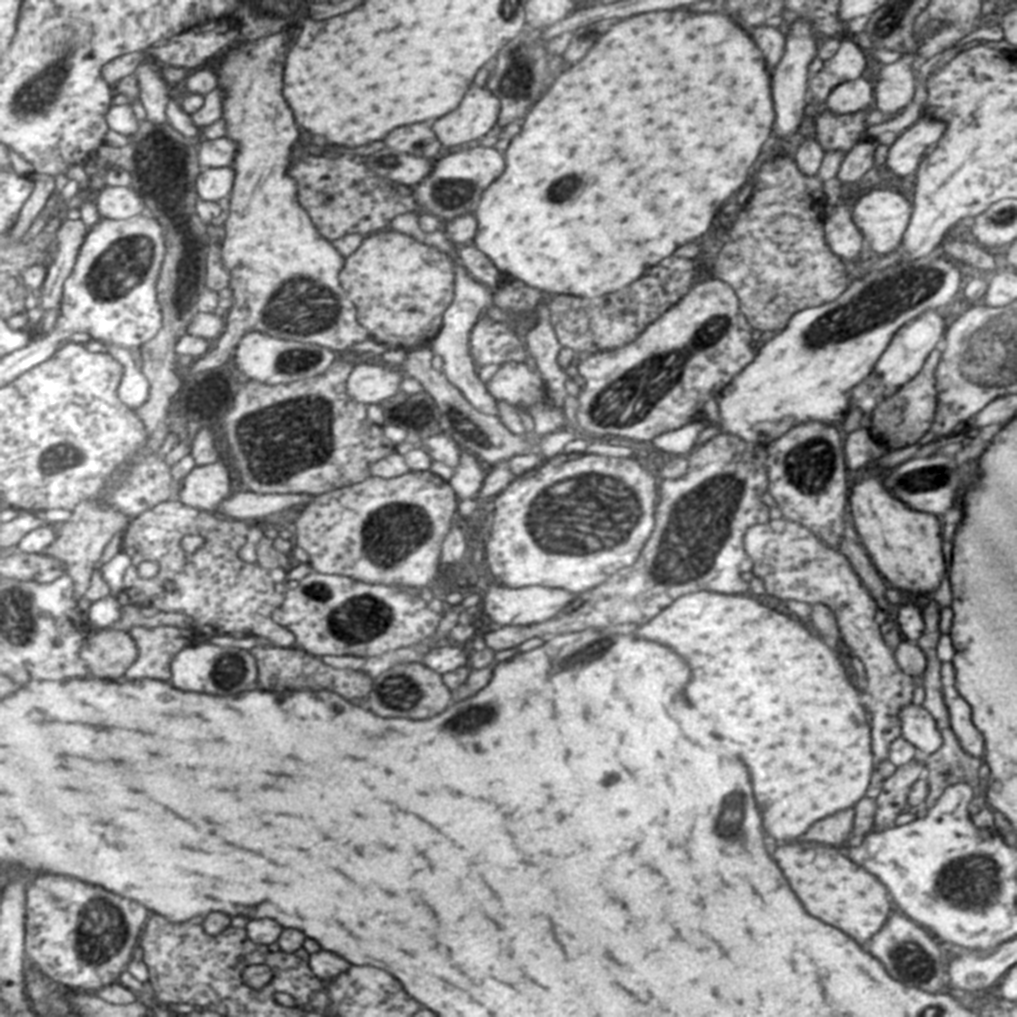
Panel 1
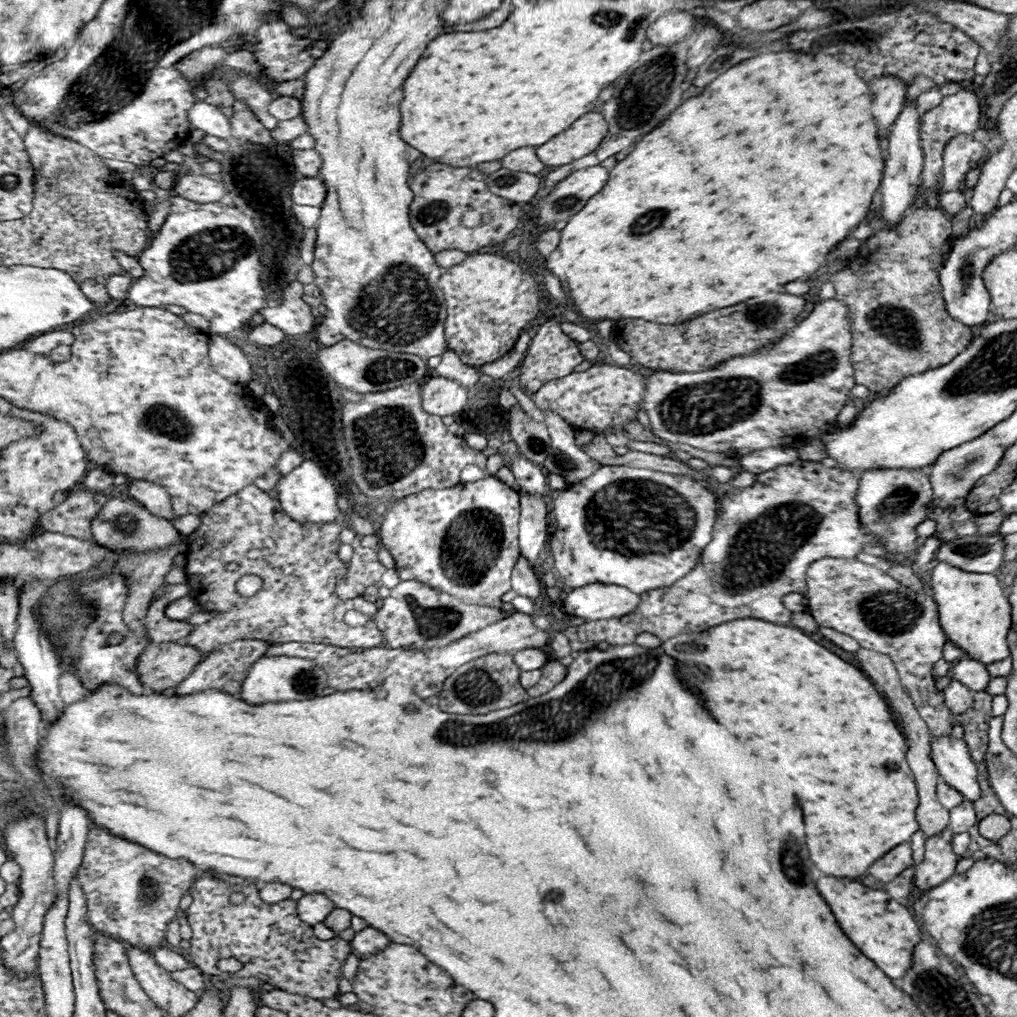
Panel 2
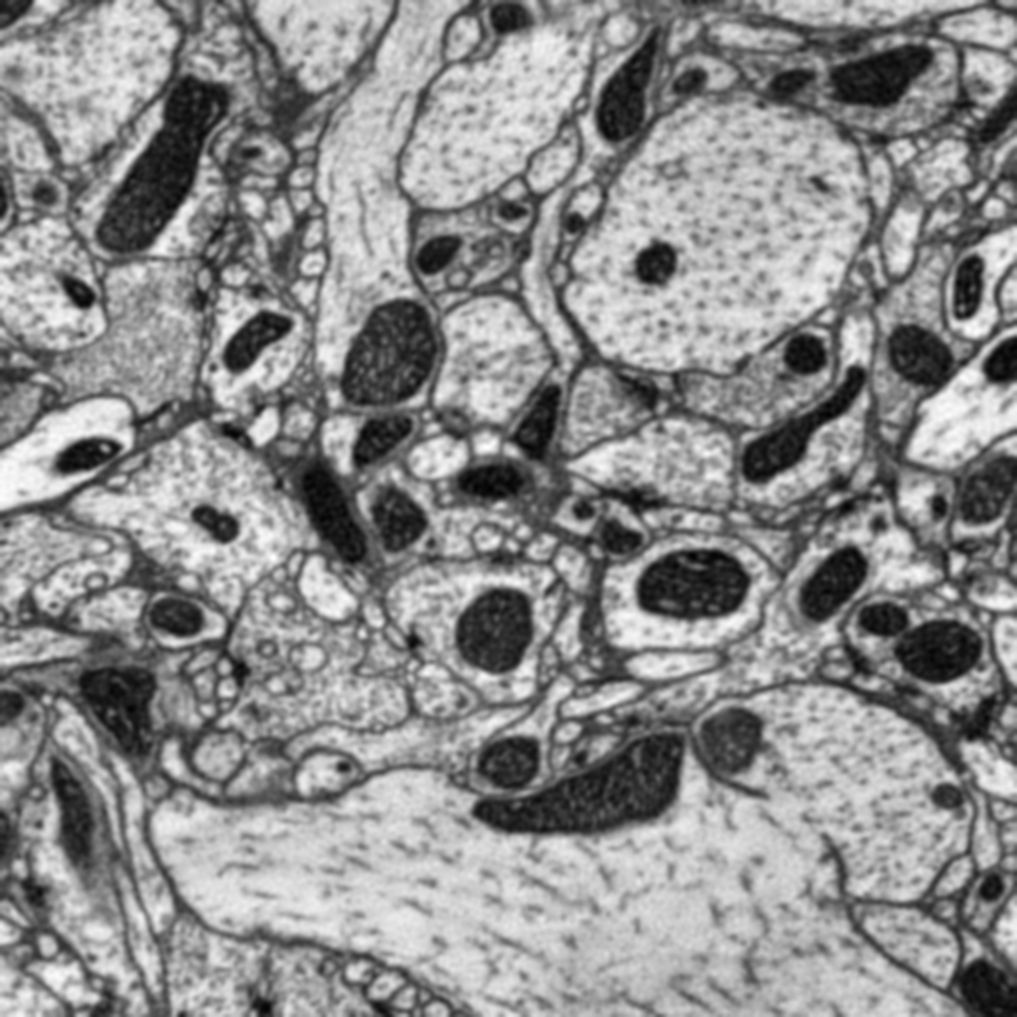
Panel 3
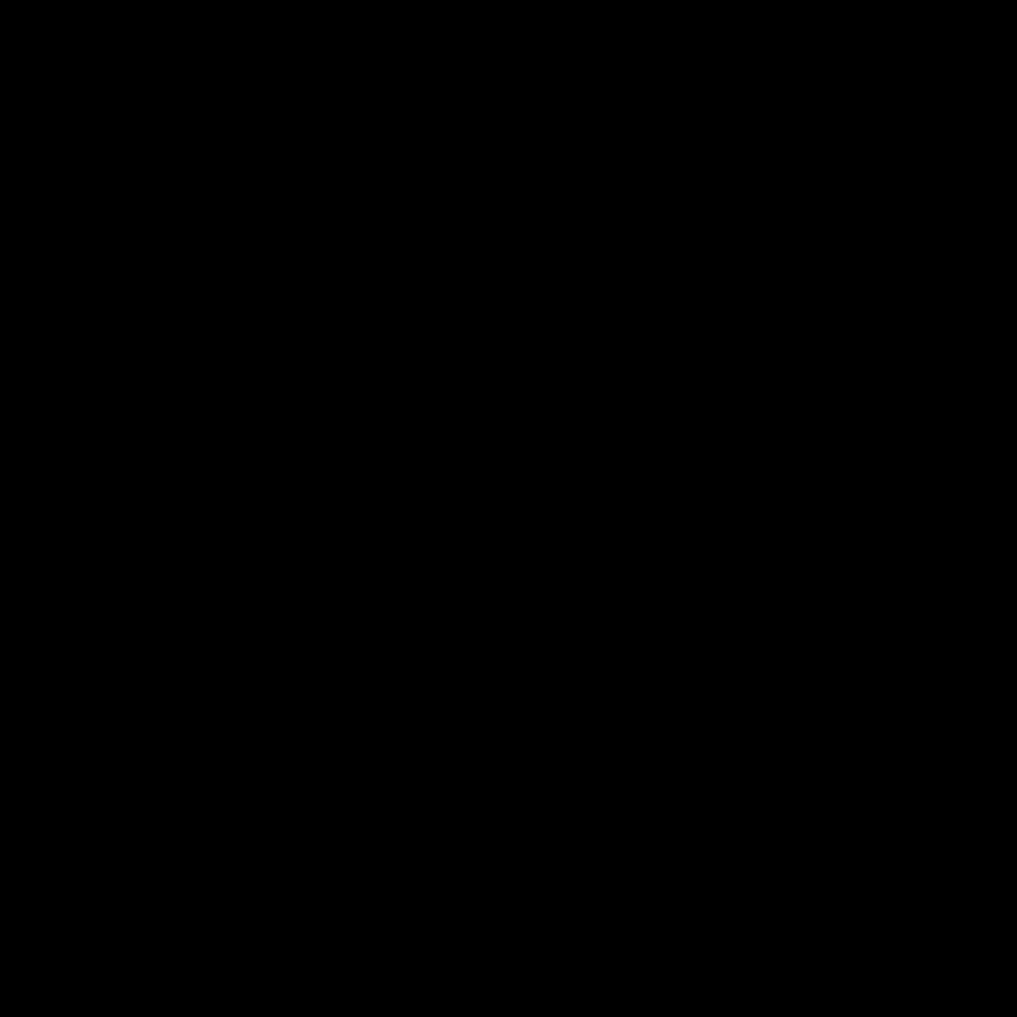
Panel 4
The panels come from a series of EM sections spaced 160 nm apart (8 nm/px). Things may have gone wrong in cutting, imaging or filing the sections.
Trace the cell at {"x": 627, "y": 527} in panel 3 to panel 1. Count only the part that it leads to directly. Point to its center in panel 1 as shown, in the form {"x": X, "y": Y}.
{"x": 451, "y": 343}

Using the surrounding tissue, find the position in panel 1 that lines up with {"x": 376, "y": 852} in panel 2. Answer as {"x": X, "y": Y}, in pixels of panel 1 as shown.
{"x": 319, "y": 862}

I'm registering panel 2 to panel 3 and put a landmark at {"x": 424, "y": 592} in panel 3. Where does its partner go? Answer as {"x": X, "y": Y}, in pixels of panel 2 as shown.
{"x": 413, "y": 515}

